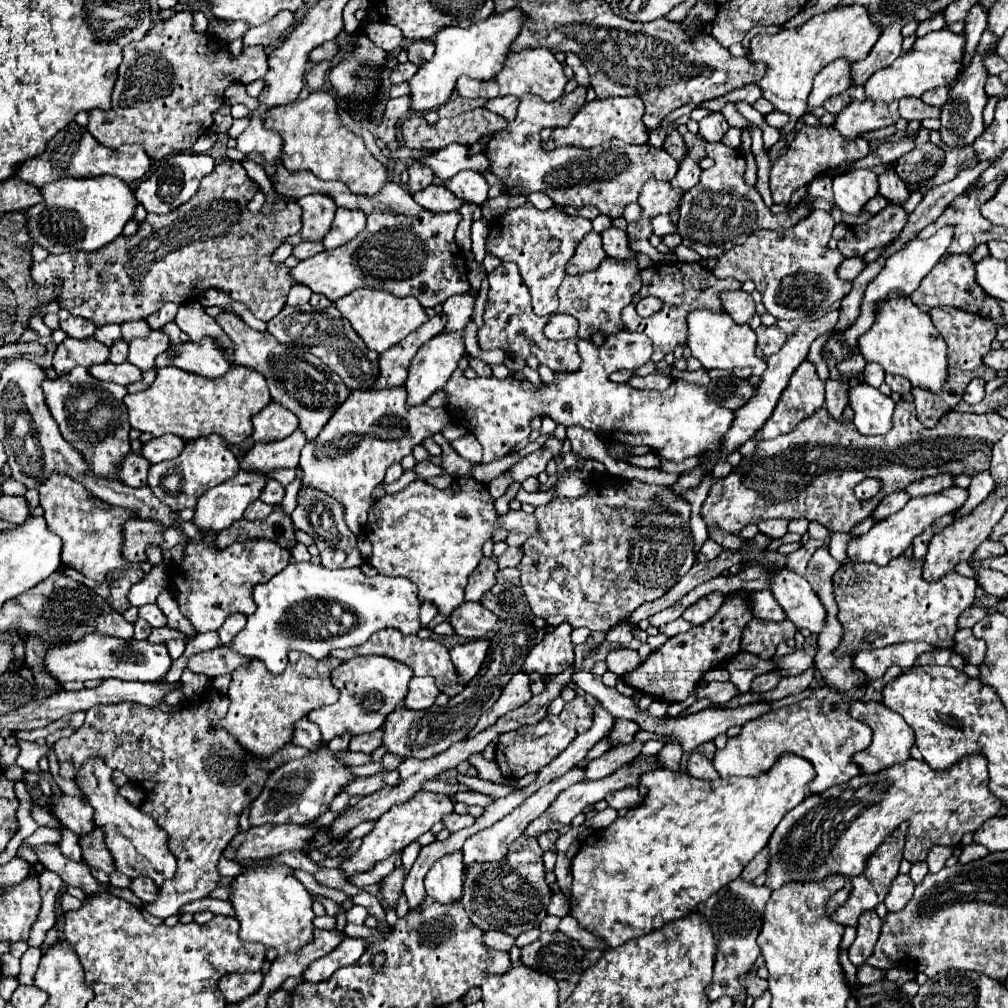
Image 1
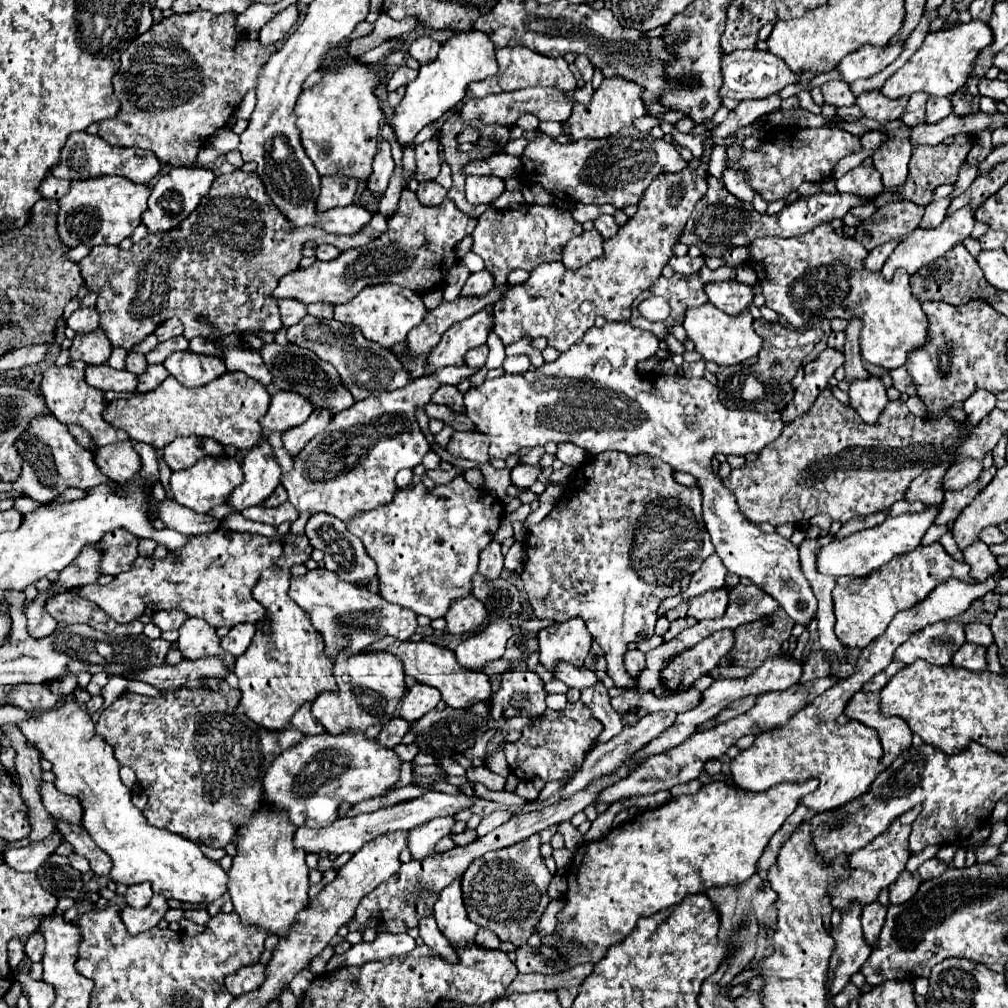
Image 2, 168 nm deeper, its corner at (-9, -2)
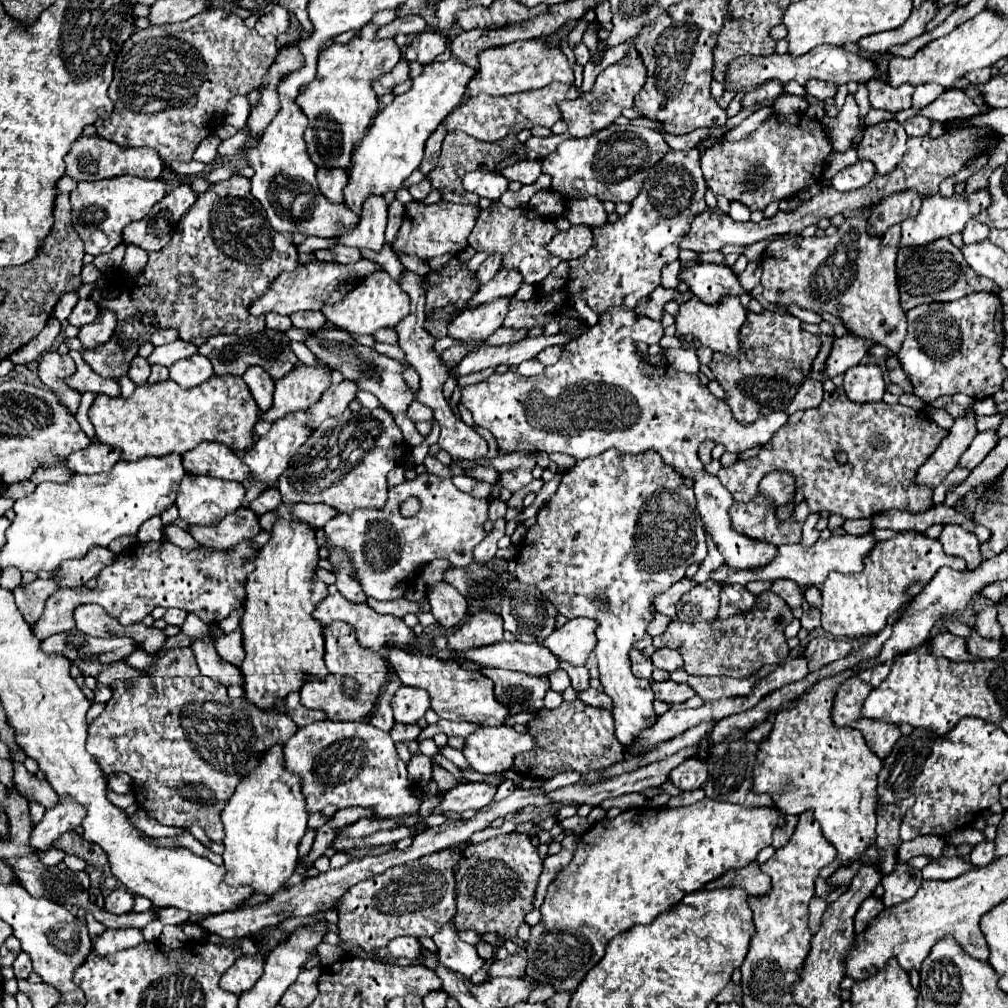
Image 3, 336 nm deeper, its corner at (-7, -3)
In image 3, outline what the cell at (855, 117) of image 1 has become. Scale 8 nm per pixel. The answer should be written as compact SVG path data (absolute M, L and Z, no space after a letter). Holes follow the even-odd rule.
M873 78L867 82L869 90L869 102L871 108L875 110L887 110L887 112L899 112L905 108L911 108L911 96L913 96L913 86L903 84L899 88L889 86L885 80Z

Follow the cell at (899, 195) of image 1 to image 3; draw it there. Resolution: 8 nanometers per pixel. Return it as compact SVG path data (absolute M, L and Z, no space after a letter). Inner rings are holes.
M895 120L879 122L865 128L857 154L861 160L871 160L877 168L877 174L889 174L905 156L907 138L905 128Z

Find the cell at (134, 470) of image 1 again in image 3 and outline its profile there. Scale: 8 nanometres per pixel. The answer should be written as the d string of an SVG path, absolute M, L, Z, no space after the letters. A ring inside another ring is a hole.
M93 440L89 448L69 456L67 468L73 470L75 474L101 474L109 472L119 460L121 460L121 450Z

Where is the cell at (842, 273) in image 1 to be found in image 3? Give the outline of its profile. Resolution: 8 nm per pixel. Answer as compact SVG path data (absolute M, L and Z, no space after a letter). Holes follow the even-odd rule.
M899 224L891 226L881 238L881 246L895 246L899 242L899 238L901 238L901 226Z

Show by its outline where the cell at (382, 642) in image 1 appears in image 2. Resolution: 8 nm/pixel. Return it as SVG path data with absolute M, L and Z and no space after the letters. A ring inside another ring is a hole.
M383 637L383 639L375 641L373 645L369 645L365 651L387 651L387 653L393 653L395 657L399 657L399 661L403 663L405 675L413 677L417 683L439 689L441 701L445 701L445 705L451 709L465 709L469 705L475 705L477 701L487 701L491 697L489 675L461 667L455 659L455 653L445 647L439 647L439 645L433 645L427 641L413 643L413 641L399 641L399 639Z

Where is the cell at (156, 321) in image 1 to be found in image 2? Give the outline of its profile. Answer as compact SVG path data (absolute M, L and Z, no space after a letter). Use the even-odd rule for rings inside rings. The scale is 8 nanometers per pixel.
M171 317L167 321L163 321L163 325L159 325L155 329L155 337L159 341L167 341L167 339L173 339L173 337L179 337L183 333L183 323L177 319L177 317Z

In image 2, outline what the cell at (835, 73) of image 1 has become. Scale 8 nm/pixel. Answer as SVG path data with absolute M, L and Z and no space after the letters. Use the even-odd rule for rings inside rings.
M899 41L899 45L883 45L883 47L877 47L877 45L863 45L861 49L849 53L839 65L837 69L841 71L845 83L853 83L857 79L865 79L865 77L871 77L879 71L883 71L889 63L893 63L901 51L905 47L905 41Z

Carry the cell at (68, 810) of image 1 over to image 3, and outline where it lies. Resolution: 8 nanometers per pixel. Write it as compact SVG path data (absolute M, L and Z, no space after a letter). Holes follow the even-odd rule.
M15 764L15 776L13 782L17 790L29 800L43 804L45 808L57 806L57 794L53 794L53 788L49 786L47 780L39 780L35 774L29 774L23 764Z

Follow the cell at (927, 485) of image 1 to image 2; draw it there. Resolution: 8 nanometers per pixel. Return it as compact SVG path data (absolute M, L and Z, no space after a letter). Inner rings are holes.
M959 457L951 469L945 473L943 477L943 487L947 491L957 491L957 489L963 489L967 487L969 483L973 483L983 471L983 463L975 461L975 459L969 459L969 457Z

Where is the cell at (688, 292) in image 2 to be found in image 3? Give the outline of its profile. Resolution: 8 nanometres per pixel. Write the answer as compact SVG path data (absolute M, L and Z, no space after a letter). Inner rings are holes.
M659 286L657 290L653 290L653 294L641 298L641 302L635 306L635 312L641 314L641 316L647 316L651 320L661 320L661 316L665 314L663 312L663 306L669 302L669 300L675 300L677 304L685 302L687 298L693 298L693 292L687 290L687 292L679 292L679 290L667 290L663 286Z

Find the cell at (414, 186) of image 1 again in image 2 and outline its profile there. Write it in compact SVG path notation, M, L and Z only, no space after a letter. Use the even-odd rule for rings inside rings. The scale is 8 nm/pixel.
M429 139L421 145L415 145L415 157L417 157L417 173L415 179L419 183L425 181L433 181L439 175L441 169L441 161L439 161L439 141L437 139Z

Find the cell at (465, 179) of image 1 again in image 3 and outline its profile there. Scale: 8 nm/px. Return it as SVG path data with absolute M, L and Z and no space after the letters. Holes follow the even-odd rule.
M479 170L479 172L469 172L463 178L463 186L467 192L475 192L479 198L489 198L489 200L499 200L501 194L507 190L507 180L499 172L489 172L489 170Z

